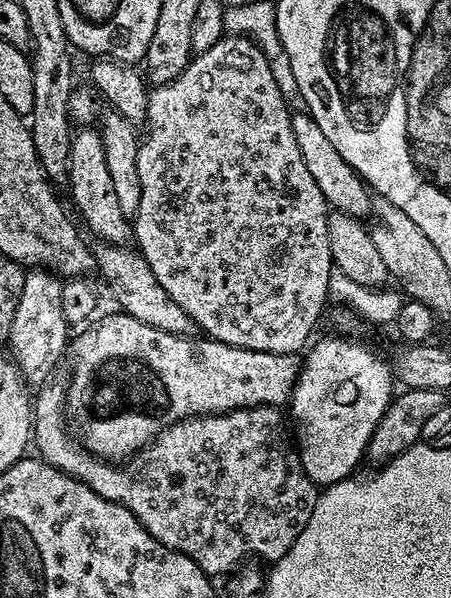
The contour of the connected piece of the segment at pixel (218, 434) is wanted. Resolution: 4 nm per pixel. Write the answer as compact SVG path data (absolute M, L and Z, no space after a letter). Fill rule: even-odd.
M50 380L40 387L31 406L31 442L36 457L59 468L59 472L78 478L108 502L130 510L139 524L159 540L159 544L195 560L205 574L228 575L249 559L265 564L278 562L287 548L295 544L307 520L311 520L319 490L303 468L298 447L291 441L287 429L286 415L278 407L246 406L243 410L228 410L226 414L183 418L167 427L155 441L147 443L133 457L114 464L89 453L73 437L65 421L66 383L57 381Z

